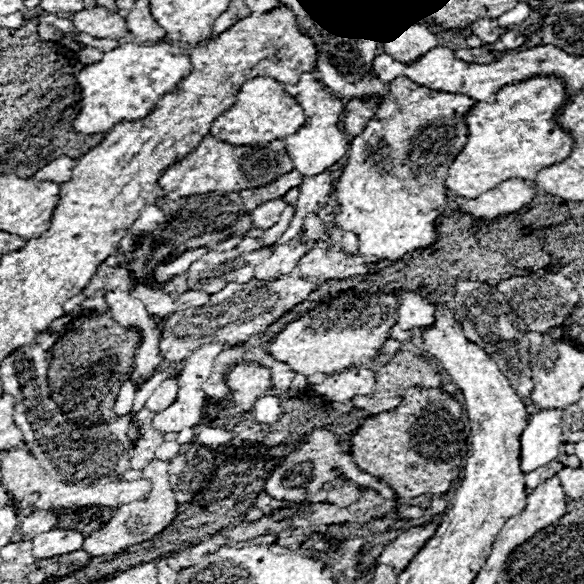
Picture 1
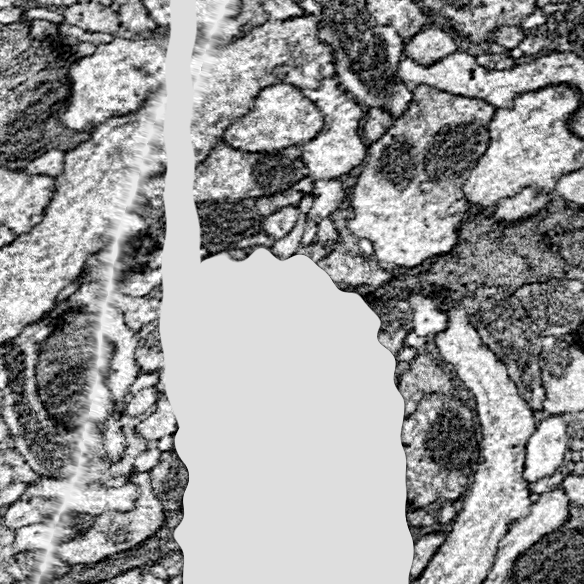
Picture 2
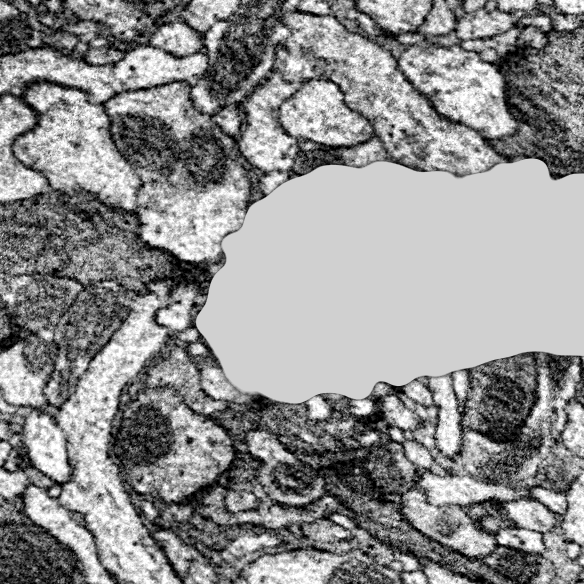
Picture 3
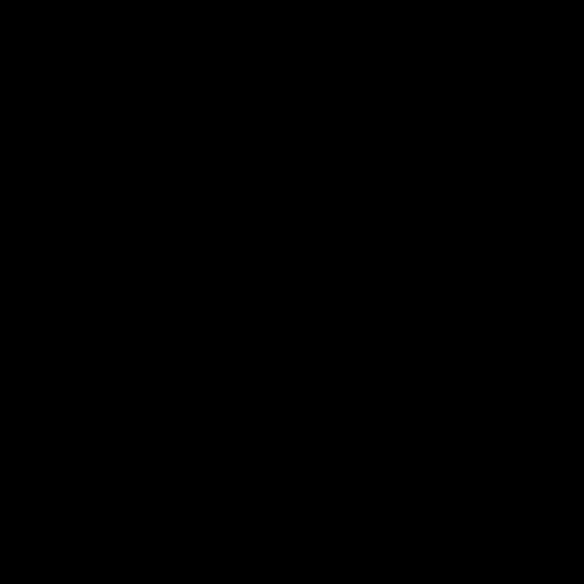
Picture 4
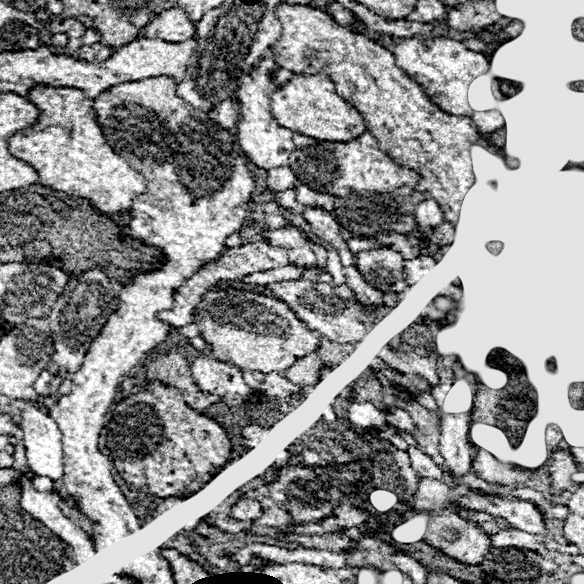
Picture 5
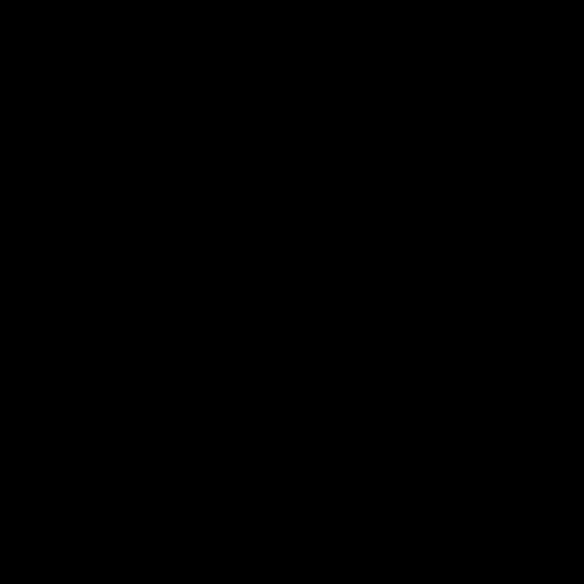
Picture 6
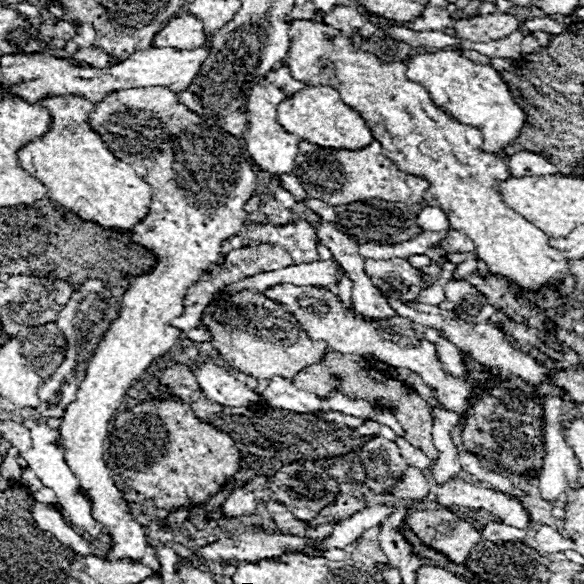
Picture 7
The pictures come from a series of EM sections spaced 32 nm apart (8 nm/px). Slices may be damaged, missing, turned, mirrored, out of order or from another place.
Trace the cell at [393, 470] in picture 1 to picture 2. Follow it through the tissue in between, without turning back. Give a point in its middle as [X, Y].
[428, 457]

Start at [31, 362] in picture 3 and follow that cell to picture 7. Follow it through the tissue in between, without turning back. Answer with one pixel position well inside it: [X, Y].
[38, 351]

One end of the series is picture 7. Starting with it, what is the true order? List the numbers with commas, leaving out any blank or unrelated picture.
7, 5, 3, 2, 1

